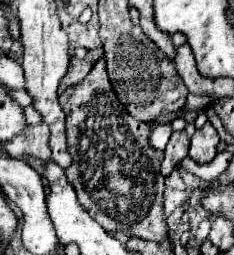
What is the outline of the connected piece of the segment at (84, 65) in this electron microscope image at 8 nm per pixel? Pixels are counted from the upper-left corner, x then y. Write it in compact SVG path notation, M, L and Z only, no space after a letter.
M94 49L94 51L88 51L86 57L78 59L78 57L70 57L70 67L68 67L68 73L62 77L60 85L58 85L58 93L64 93L68 87L80 83L88 71L92 69L92 65L98 61L98 57L104 53L104 49Z

